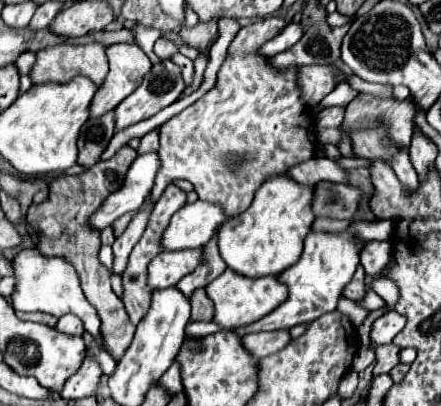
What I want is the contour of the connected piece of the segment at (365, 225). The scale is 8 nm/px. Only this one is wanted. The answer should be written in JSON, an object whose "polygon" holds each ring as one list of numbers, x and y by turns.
{"polygon":[[378,220,378,222,352,222,352,226,344,234,326,234,326,232,310,232,304,240,304,252,300,260,286,268,278,280,288,286,288,298,264,320,254,322,248,326,250,332,260,330,290,330,296,324,312,322,332,310,336,310,338,298,342,296,344,286,350,282,360,258,360,246,368,240,390,240,394,224,390,220]]}

